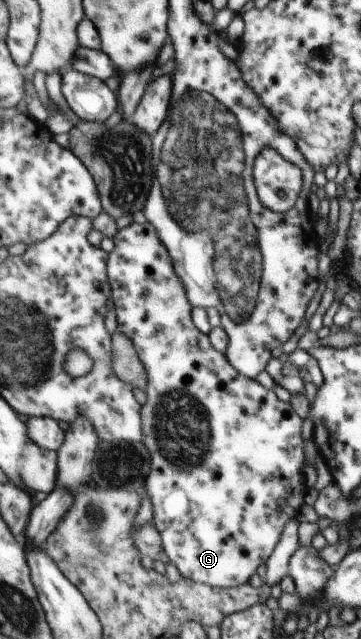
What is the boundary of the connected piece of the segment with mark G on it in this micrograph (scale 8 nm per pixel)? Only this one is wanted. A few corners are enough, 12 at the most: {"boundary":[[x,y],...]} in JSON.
{"boundary":[[158,229],[108,254],[181,577],[239,587],[303,501],[301,419],[193,319]]}

